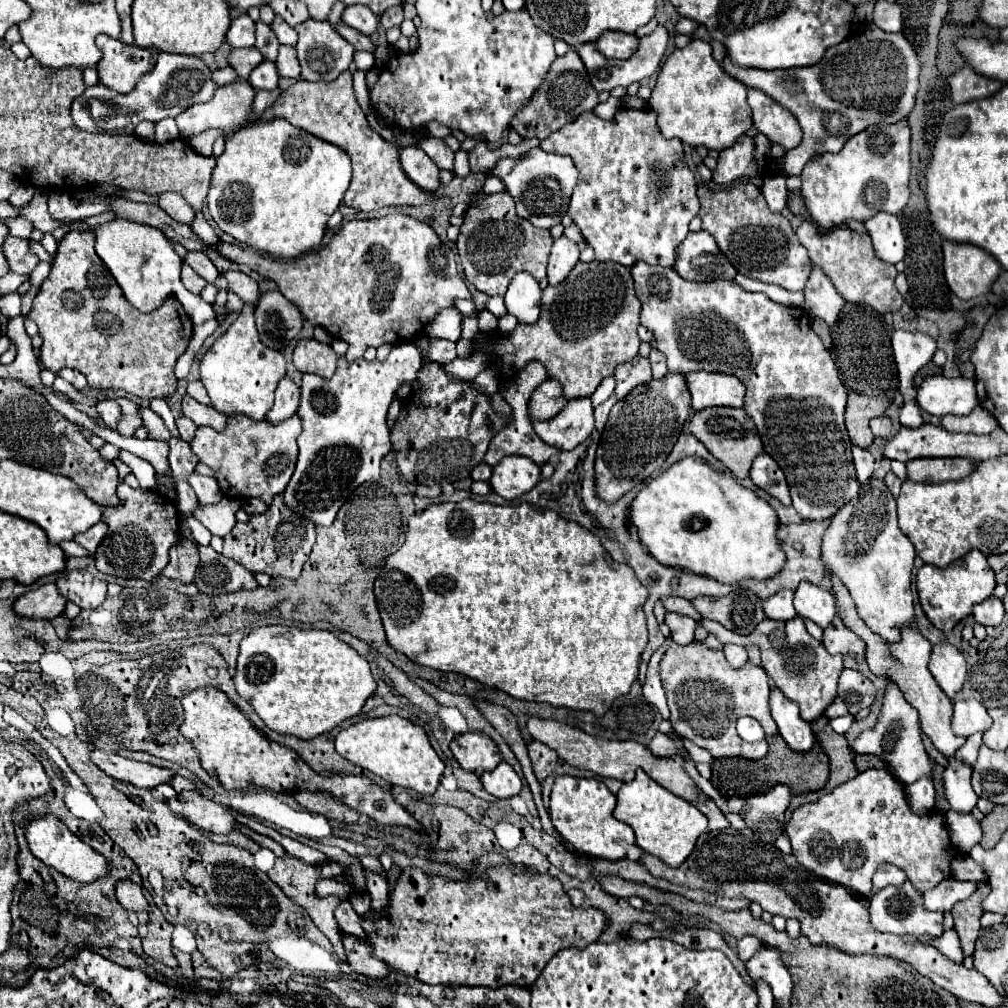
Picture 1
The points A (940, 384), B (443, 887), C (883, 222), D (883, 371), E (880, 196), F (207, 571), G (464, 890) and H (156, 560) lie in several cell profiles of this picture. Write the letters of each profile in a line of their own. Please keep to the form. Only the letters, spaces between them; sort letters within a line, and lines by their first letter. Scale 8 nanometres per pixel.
A
B G
C
D
E
F
H

